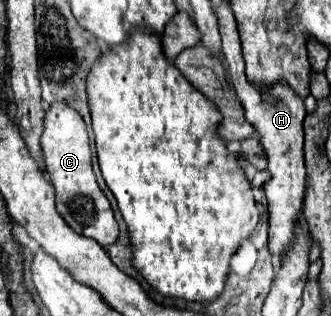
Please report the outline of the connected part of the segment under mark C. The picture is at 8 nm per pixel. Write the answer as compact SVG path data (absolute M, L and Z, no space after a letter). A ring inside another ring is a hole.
M52 104L44 118L42 150L46 160L48 178L56 190L56 208L72 230L82 236L94 238L102 246L112 246L118 240L118 224L110 208L108 198L100 190L92 172L92 154L88 144L88 132L82 116L66 104Z

